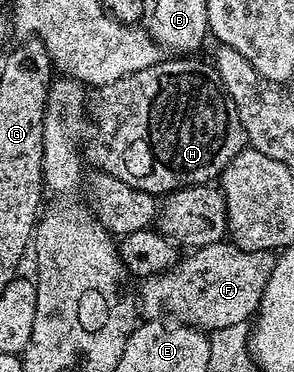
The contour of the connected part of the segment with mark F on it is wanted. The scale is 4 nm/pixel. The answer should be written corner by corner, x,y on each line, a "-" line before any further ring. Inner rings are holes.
231,241
197,247
161,275
152,275
138,287
138,307
148,319
175,317
205,333
230,325
248,323
260,310
262,293
276,255
271,251
243,251
-
141,286
141,287
140,287

